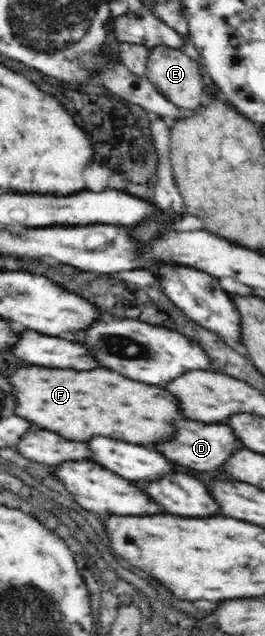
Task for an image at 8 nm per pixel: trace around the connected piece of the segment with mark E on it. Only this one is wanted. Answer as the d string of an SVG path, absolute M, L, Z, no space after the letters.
M164 45L152 47L146 77L176 106L191 110L201 107L200 94L204 82L198 61L188 57L182 49Z

